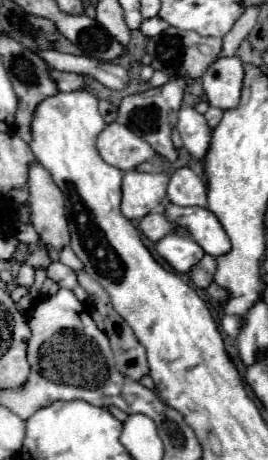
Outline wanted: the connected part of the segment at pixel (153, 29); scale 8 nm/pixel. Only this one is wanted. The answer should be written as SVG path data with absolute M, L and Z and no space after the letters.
M155 16L155 18L147 18L147 20L143 20L139 30L141 30L145 36L149 36L149 38L151 38L151 36L161 34L161 32L163 32L167 26L169 26L169 24L167 24L165 20L161 20L159 16Z

